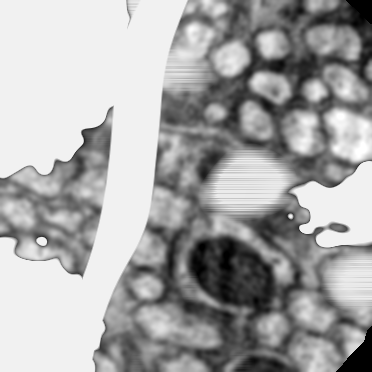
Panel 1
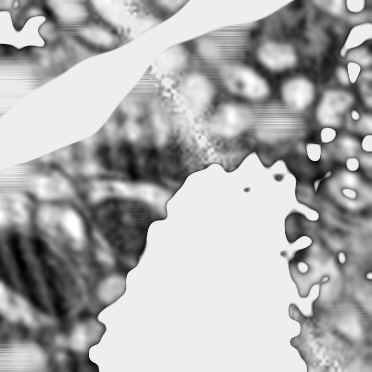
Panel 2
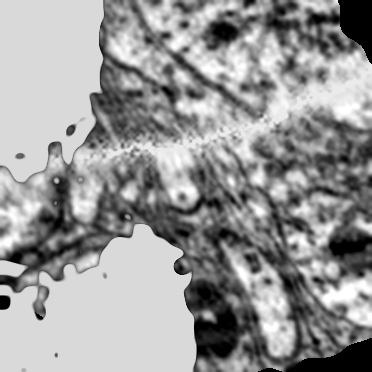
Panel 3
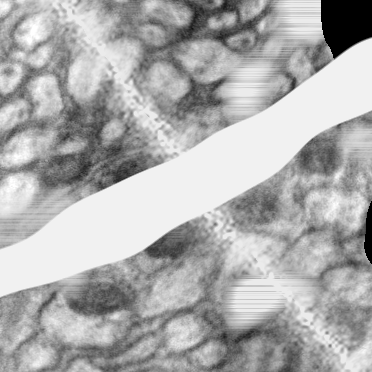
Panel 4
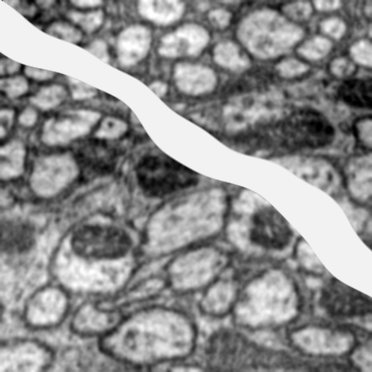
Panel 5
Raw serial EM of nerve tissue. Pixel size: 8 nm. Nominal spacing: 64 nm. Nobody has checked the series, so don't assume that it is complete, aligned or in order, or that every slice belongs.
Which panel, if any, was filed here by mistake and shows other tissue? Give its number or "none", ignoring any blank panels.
3

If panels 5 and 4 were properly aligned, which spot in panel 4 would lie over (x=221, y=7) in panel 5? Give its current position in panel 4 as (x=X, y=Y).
(x=159, y=23)

